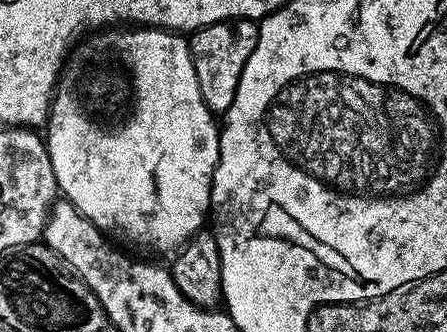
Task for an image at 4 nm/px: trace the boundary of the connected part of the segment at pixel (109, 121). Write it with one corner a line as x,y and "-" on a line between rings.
129,27
126,28
126,33
113,33
117,31
97,31
92,35
86,36
84,40
80,42
70,52
63,68
61,76
57,78
57,88
53,90
53,101
49,105
49,120
47,122
47,130
49,129
49,137
47,133
47,144
49,147
49,158
51,159
51,167
55,171
55,179
57,180
57,188
63,194
64,200
70,201
71,204
84,215
84,217
91,223
95,223
95,227
101,230
102,233
108,235
110,238
116,239
118,242
124,243
126,246
138,245
141,249
150,249
153,253
169,253
181,248
194,233
198,232
202,228
201,225
206,224
207,214
210,212
209,207
209,192
213,186
213,172
217,166
217,160
219,159
219,147
221,146
221,134
219,132
219,125
216,121
214,114
209,112
209,109
203,103
203,95
199,91
199,79
195,79
195,67
193,66
193,60
189,54
189,42
180,32
170,31
168,29
154,29
152,27

